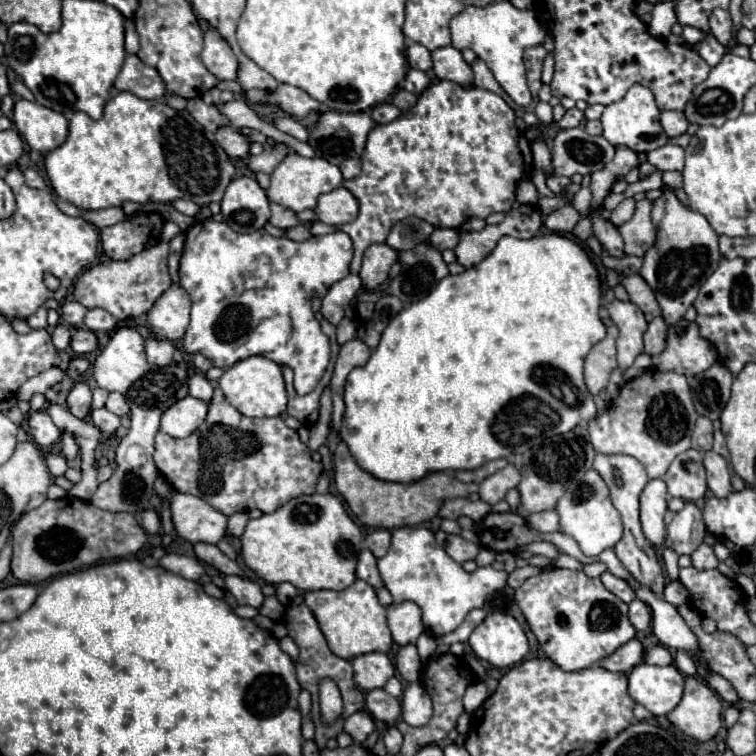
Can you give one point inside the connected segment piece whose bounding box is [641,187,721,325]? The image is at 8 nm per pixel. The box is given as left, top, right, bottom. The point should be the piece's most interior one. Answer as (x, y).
(686, 252)

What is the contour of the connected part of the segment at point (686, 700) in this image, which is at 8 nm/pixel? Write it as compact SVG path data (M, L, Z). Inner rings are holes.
M685 677L681 703L667 715L669 721L685 735L697 741L709 741L723 723L723 703L717 693L697 677Z

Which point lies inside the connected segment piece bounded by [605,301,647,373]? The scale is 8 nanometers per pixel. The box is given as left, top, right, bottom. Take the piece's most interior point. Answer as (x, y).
(628, 317)

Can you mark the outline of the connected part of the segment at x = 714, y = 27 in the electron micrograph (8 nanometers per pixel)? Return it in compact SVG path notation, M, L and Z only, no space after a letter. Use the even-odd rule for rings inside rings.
M723 9L713 11L713 15L709 19L709 27L711 27L713 37L725 45L731 39L731 15L729 15L729 11L723 11Z

